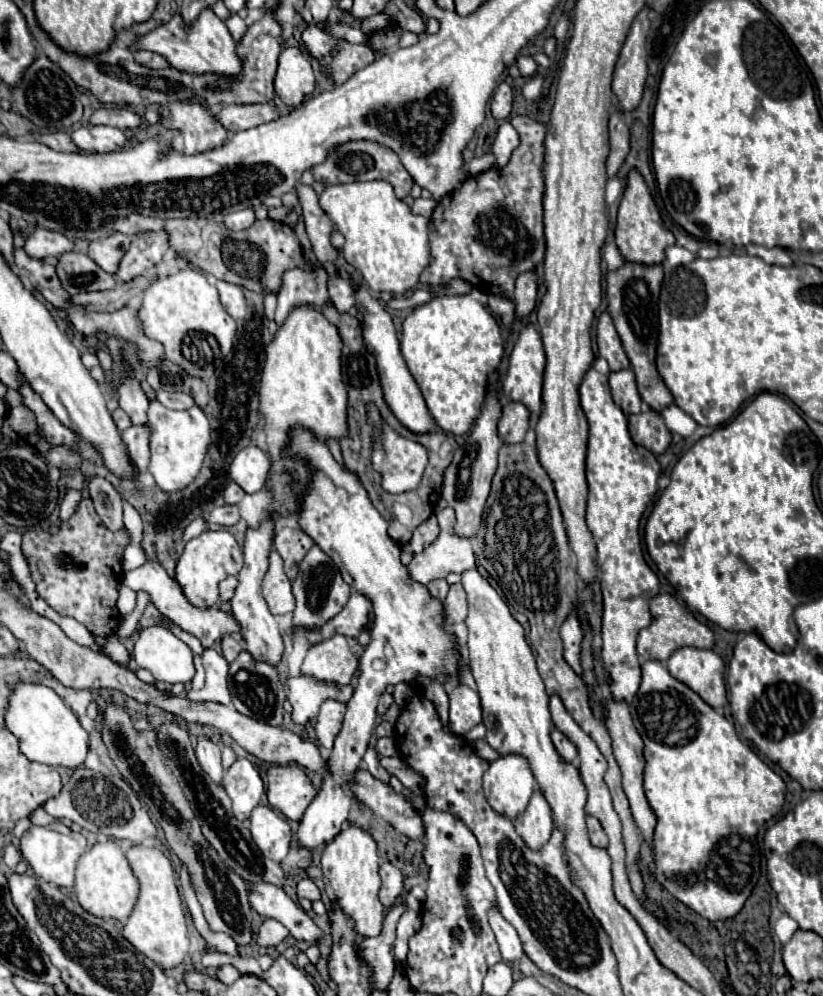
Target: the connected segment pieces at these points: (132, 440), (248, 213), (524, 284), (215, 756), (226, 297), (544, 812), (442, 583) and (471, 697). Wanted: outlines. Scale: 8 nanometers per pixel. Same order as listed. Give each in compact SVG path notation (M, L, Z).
M132 424L128 430L122 432L122 440L124 440L128 454L138 472L144 472L148 466L148 460L150 460L148 438L150 438L150 428L146 424L138 424L138 426Z
M244 208L244 210L238 210L238 212L232 212L230 216L224 218L224 224L230 228L230 230L246 230L250 228L250 224L256 222L256 216L254 216L254 210L252 208Z
M536 272L520 274L516 280L514 304L516 304L516 318L528 318L536 306L538 286L536 286Z
M200 734L198 736L198 742L196 742L196 758L198 758L202 770L214 782L220 784L222 774L224 774L224 768L220 766L220 748L216 746L216 742L212 742L210 736L206 736L206 734Z
M218 280L216 288L220 292L220 302L222 302L224 310L234 320L242 320L246 316L246 298L244 298L244 292L242 292L242 286Z
M540 790L534 792L526 812L514 820L514 828L522 836L526 846L532 850L540 850L550 840L554 822L552 822L550 806Z
M432 580L432 582L428 584L428 592L430 592L432 598L436 598L436 600L444 600L444 598L446 598L446 592L448 592L448 584L446 584L446 580Z
M458 684L450 692L450 720L448 720L450 732L464 736L480 722L482 722L482 708L478 692L468 688L466 684Z

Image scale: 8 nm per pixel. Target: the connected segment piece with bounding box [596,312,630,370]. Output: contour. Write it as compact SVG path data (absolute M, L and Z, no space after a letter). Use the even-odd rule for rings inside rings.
M602 312L596 326L596 342L598 342L598 354L608 360L610 370L622 370L630 368L630 360L622 348L620 336L614 328L614 322L608 312Z

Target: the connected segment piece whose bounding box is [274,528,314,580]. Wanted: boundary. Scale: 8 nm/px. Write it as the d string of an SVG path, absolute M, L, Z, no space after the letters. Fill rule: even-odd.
M282 528L274 538L274 550L284 560L284 570L290 580L298 574L298 564L306 556L306 552L312 548L312 538L304 534L298 528Z

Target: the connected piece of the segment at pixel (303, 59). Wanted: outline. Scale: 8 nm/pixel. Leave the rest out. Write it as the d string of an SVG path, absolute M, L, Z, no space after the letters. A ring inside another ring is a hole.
M286 48L278 60L278 72L274 78L274 88L280 100L288 108L296 108L304 102L308 94L316 88L314 70L310 58L298 48Z

